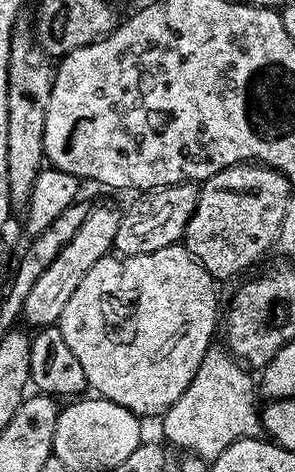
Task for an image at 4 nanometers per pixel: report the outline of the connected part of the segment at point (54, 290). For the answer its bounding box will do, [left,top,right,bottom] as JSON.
[22,205,121,330]

